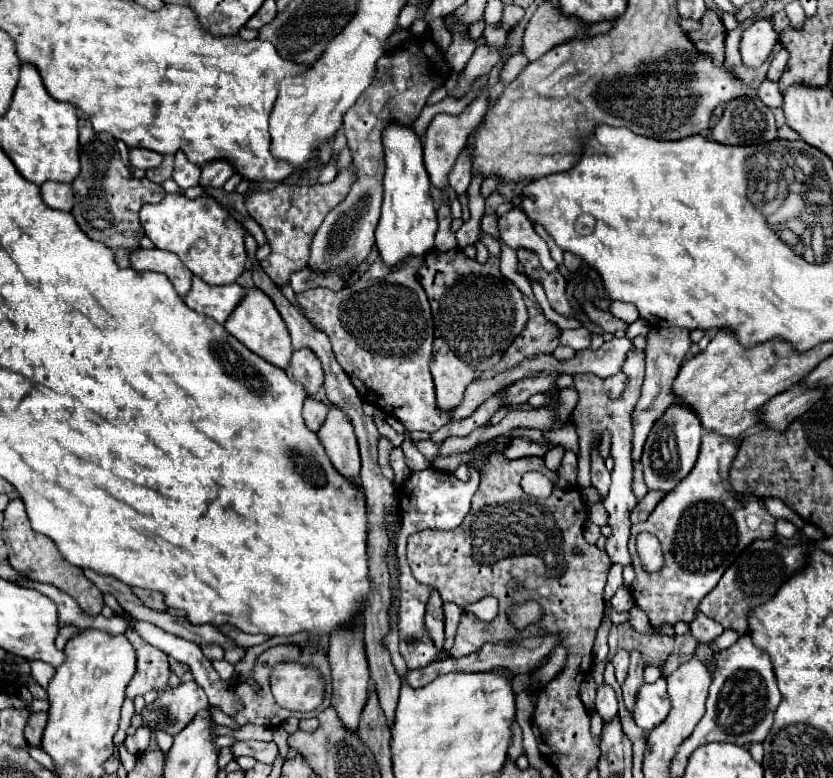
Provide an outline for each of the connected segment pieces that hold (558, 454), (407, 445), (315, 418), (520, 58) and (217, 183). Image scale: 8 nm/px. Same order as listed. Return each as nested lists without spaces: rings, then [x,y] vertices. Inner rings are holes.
[[[556,446],[549,450],[543,457],[546,467],[556,472],[561,465],[564,453],[565,448],[563,446]]]
[[[405,439],[405,443],[401,445],[401,449],[403,449],[403,453],[405,453],[405,463],[407,463],[407,467],[411,469],[411,471],[423,471],[423,469],[427,469],[431,463],[415,449],[415,445],[413,445],[413,441],[411,439]]]
[[[307,397],[305,399],[305,407],[303,407],[303,417],[305,417],[305,425],[311,429],[311,431],[319,431],[319,427],[323,425],[325,417],[327,417],[327,405],[323,405],[321,401],[313,399],[313,397]]]
[[[523,53],[513,55],[513,57],[505,63],[505,67],[503,67],[503,71],[501,71],[501,79],[505,81],[505,85],[511,83],[511,81],[521,73],[521,69],[523,69],[527,63],[529,63],[529,61],[527,61],[527,57],[525,57]]]
[[[211,161],[201,167],[201,179],[199,185],[203,187],[223,187],[225,181],[233,175],[233,167],[227,161]]]

